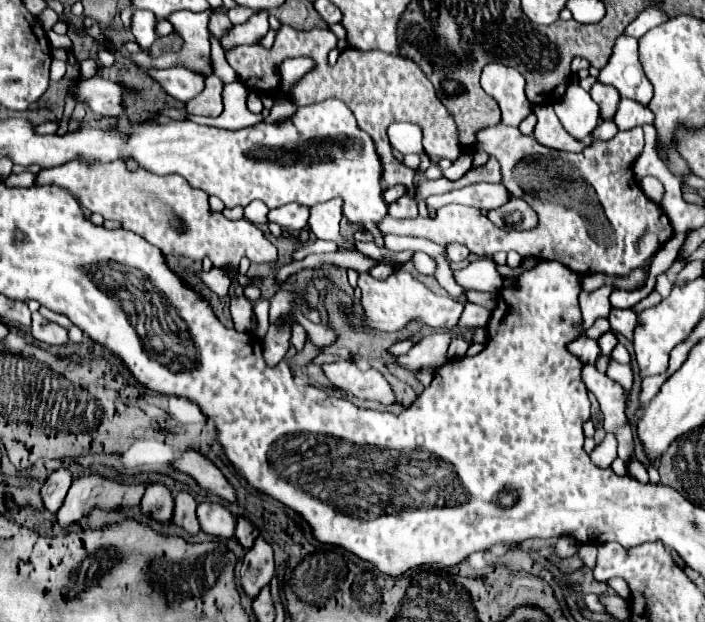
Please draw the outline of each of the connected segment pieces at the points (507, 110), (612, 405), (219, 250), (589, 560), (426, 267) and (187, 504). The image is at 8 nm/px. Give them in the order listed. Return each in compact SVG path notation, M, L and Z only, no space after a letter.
M493 64L489 69L493 71L484 71L481 75L483 90L493 94L493 98L499 102L501 122L519 126L533 112L533 104L525 96L525 78L518 70L505 64Z
M583 366L581 370L585 386L597 396L601 404L601 412L605 416L605 432L617 436L619 442L619 456L627 462L629 456L633 454L633 434L631 426L625 414L625 398L623 398L623 388L601 374L595 366Z
M71 160L63 166L41 170L39 184L57 184L59 188L69 190L87 210L101 214L105 220L121 222L121 228L135 232L149 244L157 246L165 256L187 256L199 262L203 258L209 258L213 262L213 268L227 268L227 274L232 280L228 294L230 298L235 296L235 289L239 285L237 270L243 256L247 256L251 264L274 263L278 260L276 247L268 239L262 239L267 237L253 222L249 222L247 218L233 222L227 220L221 212L211 212L207 194L199 188L193 188L179 174L157 176L153 172L147 172L145 168L129 170L123 160Z
M582 544L578 556L585 566L594 569L597 558L597 546L595 544Z
M416 252L411 261L420 274L433 275L436 271L436 261L423 252Z
M179 492L175 496L175 514L173 520L175 524L183 526L187 532L197 534L199 532L199 520L197 520L197 502L189 492Z

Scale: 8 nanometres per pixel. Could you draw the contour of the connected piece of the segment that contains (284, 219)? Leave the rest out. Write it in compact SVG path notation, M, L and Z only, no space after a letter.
M287 204L281 208L275 208L269 212L269 222L279 224L281 228L291 228L291 230L303 230L309 220L309 206L301 204Z

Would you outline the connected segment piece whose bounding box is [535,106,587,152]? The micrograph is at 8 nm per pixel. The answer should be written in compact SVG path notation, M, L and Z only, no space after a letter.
M535 106L535 114L539 120L535 126L535 140L543 142L543 146L567 152L581 152L587 146L585 142L579 142L565 132L551 106Z

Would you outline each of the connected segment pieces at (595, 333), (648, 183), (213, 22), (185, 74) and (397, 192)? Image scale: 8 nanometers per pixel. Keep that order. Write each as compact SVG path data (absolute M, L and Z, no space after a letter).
M598 318L593 324L592 328L589 328L585 335L589 338L598 340L598 338L610 329L608 318Z
M643 178L641 180L641 190L645 192L645 196L649 198L649 200L653 200L655 204L661 204L661 200L663 200L663 194L665 194L665 188L663 188L663 184L657 180L657 178Z
M225 6L213 8L213 12L211 12L211 16L209 16L209 30L211 30L217 38L221 38L223 32L229 30L231 26L233 26L233 24L229 22L229 18L227 18L227 14L225 14Z
M151 68L149 74L163 86L163 90L169 96L181 102L195 98L205 88L205 78L187 68L167 68L167 70Z
M399 184L399 186L391 186L391 188L387 188L385 194L383 194L383 198L385 198L387 204L391 204L391 202L399 200L401 196L405 196L405 194L407 194L407 188L405 188L403 184Z

